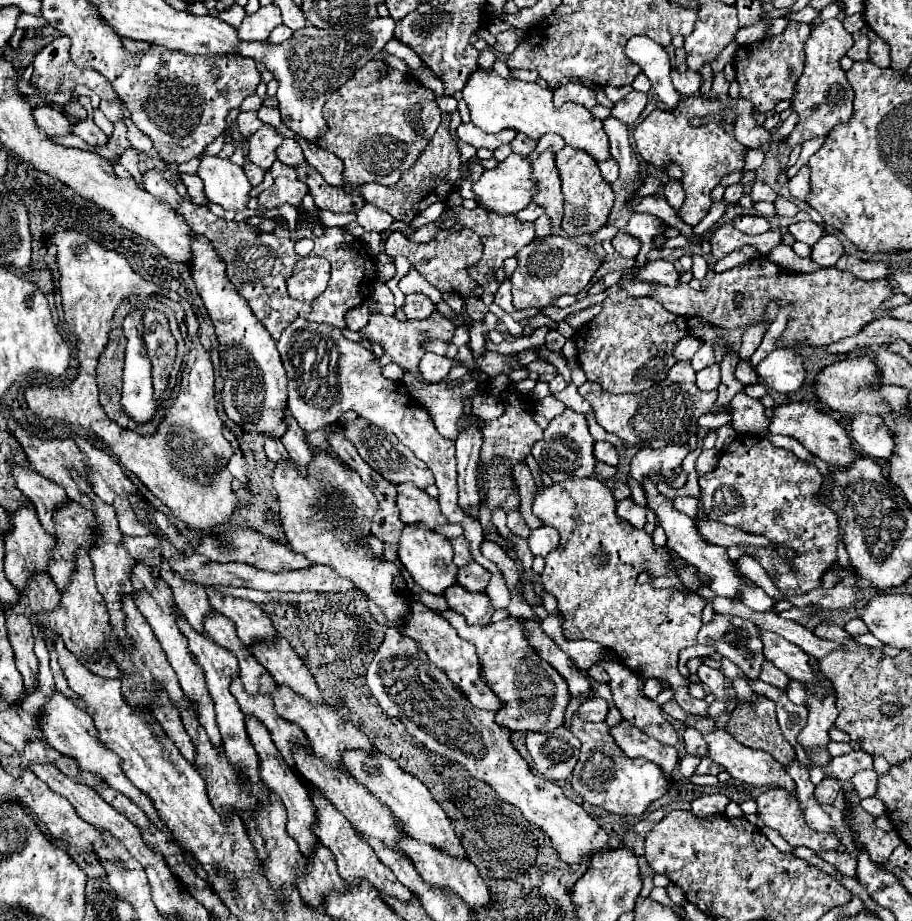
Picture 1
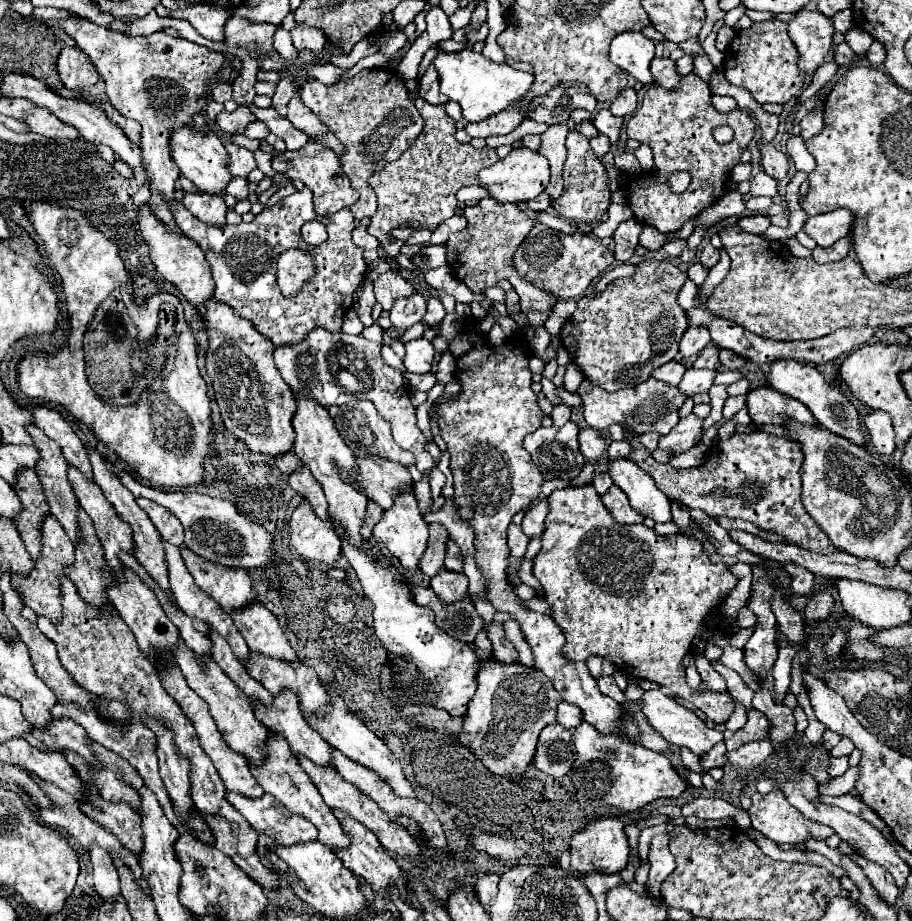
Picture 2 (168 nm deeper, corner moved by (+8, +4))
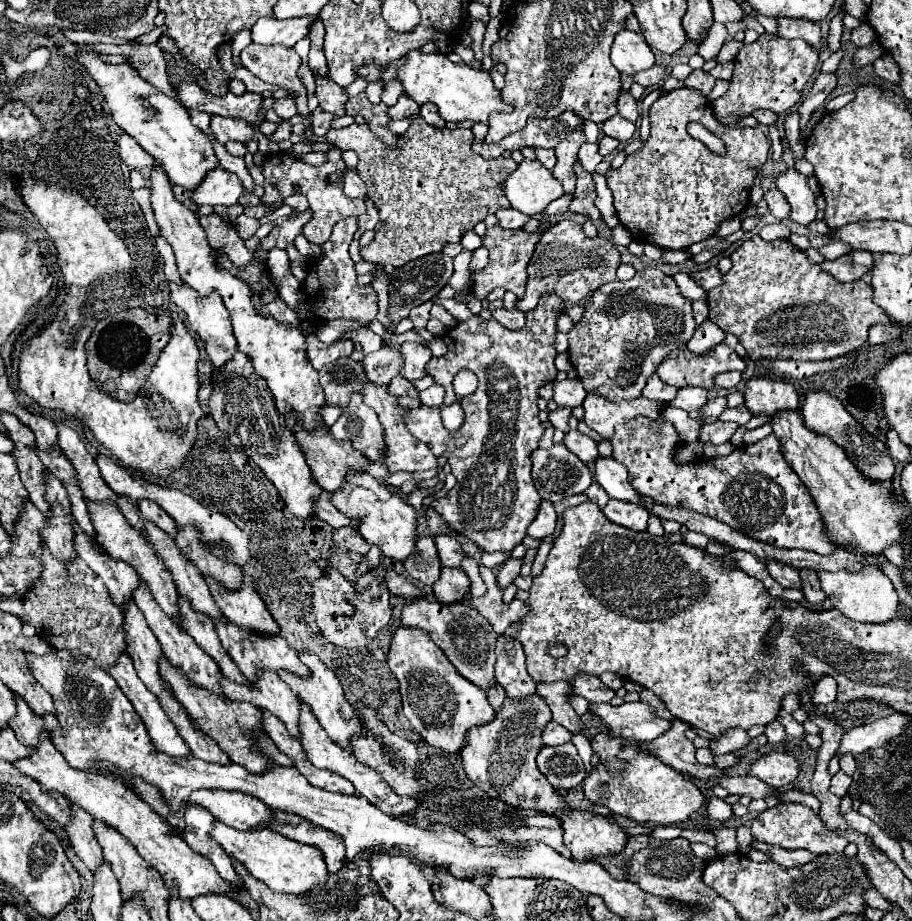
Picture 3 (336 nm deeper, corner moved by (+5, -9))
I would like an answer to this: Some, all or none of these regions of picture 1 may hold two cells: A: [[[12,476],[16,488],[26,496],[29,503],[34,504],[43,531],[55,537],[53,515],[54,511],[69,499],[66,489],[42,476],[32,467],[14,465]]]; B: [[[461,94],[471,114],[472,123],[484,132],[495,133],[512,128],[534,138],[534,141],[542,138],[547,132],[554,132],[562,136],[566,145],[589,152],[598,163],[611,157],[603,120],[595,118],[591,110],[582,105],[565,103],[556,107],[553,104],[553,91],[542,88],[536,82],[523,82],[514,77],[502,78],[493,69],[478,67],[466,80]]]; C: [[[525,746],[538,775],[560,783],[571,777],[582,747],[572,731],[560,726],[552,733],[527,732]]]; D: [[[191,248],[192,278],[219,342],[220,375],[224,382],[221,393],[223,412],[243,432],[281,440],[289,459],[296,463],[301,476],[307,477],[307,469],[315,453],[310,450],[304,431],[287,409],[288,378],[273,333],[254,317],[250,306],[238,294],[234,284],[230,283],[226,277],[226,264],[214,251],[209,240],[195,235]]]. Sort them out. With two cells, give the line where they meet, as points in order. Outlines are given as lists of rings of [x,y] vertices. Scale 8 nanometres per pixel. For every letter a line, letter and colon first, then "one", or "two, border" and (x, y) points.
A: one
B: one
C: one
D: two, border (286, 408), (284, 411), (286, 430), (281, 439)

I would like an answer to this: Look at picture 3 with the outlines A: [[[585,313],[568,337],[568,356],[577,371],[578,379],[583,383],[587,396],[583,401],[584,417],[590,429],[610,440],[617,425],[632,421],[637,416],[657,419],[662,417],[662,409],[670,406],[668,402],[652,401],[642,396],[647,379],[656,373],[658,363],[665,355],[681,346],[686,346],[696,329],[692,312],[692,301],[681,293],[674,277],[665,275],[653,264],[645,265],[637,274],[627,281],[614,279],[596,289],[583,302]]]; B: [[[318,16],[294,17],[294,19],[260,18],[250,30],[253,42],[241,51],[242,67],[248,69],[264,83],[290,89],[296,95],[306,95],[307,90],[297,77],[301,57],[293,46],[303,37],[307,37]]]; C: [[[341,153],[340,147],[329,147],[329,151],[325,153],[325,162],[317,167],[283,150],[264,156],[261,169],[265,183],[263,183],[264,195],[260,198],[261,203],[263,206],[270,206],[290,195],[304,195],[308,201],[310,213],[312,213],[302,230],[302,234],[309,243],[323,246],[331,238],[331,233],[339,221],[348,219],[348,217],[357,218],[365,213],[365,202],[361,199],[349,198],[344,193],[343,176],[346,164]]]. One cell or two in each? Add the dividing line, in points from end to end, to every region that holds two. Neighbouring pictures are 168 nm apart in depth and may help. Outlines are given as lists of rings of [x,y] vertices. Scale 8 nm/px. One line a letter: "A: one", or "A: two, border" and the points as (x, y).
A: two, border (588, 393), (597, 392), (613, 402), (641, 396)
B: two, border (253, 42), (264, 45), (278, 43), (292, 47)
C: one

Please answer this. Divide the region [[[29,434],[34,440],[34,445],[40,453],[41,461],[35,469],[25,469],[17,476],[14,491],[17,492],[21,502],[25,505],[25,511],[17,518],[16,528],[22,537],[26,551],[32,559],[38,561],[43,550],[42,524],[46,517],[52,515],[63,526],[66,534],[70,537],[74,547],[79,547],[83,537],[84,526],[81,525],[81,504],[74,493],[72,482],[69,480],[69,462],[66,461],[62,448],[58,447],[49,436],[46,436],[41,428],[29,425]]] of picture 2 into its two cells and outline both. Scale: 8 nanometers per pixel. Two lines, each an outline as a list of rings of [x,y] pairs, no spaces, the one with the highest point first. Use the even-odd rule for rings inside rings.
[[[29,425],[29,434],[34,440],[34,445],[40,453],[41,461],[37,464],[35,472],[42,482],[44,494],[48,505],[50,506],[50,513],[55,520],[63,526],[66,534],[70,537],[71,543],[74,547],[79,547],[83,537],[84,526],[81,525],[80,512],[81,504],[74,493],[72,482],[69,480],[69,462],[66,461],[62,448],[58,447],[49,436],[46,436],[41,428],[36,425]]]
[[[35,469],[21,471],[17,476],[14,491],[25,505],[25,511],[22,511],[17,518],[16,528],[22,537],[23,544],[26,545],[26,551],[30,553],[33,560],[38,561],[43,550],[43,520],[46,520],[51,513],[42,482]]]

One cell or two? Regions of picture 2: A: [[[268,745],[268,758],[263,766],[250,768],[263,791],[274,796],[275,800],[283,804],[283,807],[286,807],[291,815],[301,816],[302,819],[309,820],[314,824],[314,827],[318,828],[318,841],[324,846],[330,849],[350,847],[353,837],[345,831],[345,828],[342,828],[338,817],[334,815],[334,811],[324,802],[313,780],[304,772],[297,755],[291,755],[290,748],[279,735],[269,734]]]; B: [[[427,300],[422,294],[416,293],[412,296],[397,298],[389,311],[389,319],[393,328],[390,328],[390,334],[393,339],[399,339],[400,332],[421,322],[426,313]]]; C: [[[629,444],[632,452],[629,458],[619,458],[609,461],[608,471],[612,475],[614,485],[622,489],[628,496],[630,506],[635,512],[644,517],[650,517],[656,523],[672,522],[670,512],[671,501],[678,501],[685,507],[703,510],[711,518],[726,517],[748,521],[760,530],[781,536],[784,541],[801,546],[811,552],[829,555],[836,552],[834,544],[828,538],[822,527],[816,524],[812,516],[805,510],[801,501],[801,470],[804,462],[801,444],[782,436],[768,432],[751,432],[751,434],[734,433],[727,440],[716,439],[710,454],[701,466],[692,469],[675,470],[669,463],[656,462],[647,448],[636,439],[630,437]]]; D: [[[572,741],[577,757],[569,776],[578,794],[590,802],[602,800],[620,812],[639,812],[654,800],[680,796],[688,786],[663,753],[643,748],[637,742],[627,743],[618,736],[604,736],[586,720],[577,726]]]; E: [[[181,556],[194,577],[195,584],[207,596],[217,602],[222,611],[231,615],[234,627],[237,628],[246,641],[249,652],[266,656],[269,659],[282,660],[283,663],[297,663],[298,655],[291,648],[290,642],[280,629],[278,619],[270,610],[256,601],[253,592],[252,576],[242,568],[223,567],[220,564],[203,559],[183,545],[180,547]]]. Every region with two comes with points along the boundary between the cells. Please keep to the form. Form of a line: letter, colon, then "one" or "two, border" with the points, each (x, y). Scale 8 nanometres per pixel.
A: one
B: one
C: two, border (628, 459), (635, 461), (652, 478), (655, 485), (670, 501)
D: one
E: two, border (255, 601), (240, 610), (234, 611), (231, 615)

